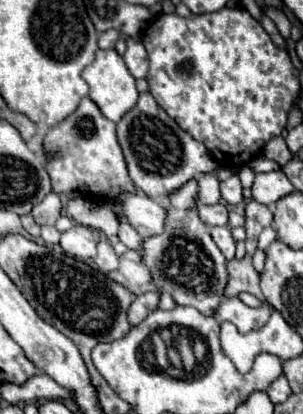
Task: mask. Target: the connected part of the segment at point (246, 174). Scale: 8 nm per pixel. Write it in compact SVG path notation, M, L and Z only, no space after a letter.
M244 164L236 174L238 174L238 178L240 178L240 182L242 182L244 188L250 188L252 182L254 182L254 176L256 176L256 172L252 170L250 164Z

